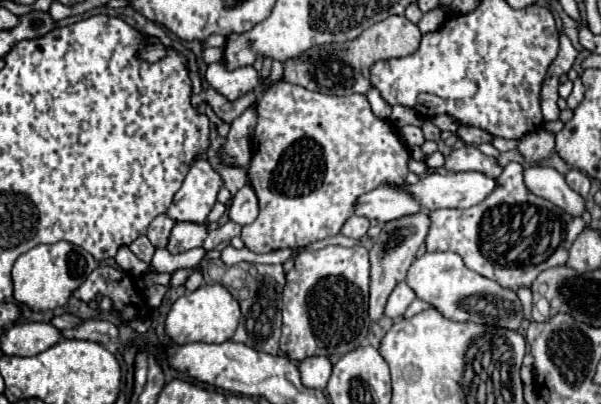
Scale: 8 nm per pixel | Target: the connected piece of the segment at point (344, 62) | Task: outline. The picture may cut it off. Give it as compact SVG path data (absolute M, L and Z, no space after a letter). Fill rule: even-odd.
M389 16L387 20L381 20L375 26L367 28L359 38L351 42L343 42L341 46L339 44L313 46L311 50L303 52L301 58L287 60L283 64L285 66L283 80L321 94L333 94L333 96L347 96L353 92L367 94L373 88L369 78L373 62L389 58L405 58L409 54L415 54L419 44L421 44L421 30L413 22L409 22L405 16ZM363 62L365 62L365 76L361 74Z

